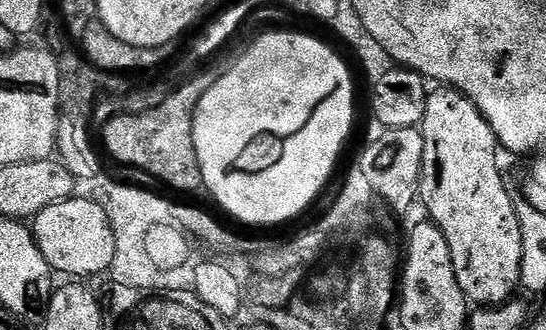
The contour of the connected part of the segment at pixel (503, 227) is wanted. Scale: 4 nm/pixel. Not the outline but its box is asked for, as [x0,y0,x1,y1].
[421,88,521,308]

